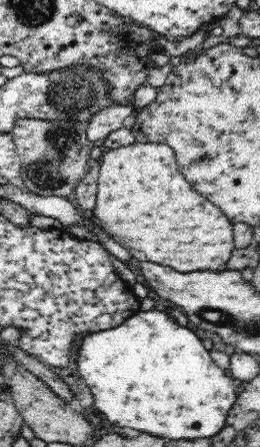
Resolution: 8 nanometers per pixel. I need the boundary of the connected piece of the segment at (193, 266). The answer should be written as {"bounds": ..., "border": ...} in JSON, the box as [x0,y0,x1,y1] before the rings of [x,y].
{"bounds":[89,144,235,272],"border":[[[134,144],[103,151],[99,167],[97,200],[89,212],[97,223],[114,236],[124,236],[150,262],[160,262],[176,272],[220,271],[226,267],[235,249],[233,222],[212,201],[200,196],[178,168],[176,154],[164,144]]]}

